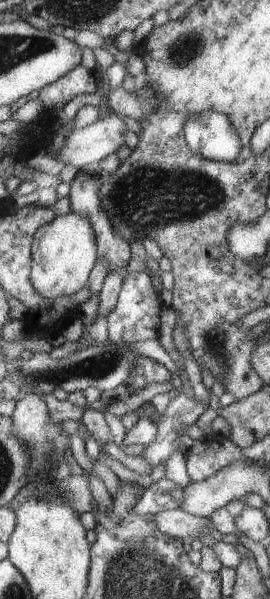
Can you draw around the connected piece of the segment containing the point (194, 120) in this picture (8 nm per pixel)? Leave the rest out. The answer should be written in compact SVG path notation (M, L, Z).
M212 110L192 113L184 126L190 149L203 159L236 163L243 143L230 116Z

